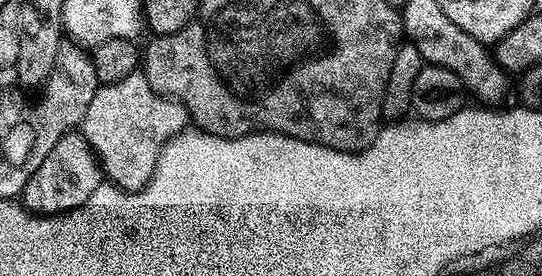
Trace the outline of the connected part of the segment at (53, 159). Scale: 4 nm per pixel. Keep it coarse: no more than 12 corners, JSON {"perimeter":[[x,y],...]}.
{"perimeter":[[83,133],[56,139],[20,194],[34,215],[80,207],[103,181]]}

